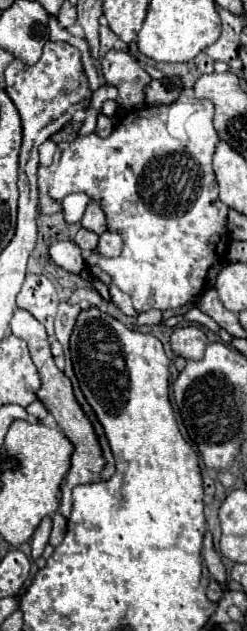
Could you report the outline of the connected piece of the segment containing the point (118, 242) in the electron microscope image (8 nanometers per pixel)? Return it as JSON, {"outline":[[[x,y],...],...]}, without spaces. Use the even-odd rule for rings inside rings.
{"outline":[[[105,232],[101,234],[99,246],[95,248],[95,252],[99,252],[101,256],[119,256],[123,248],[123,240],[117,232]]]}

